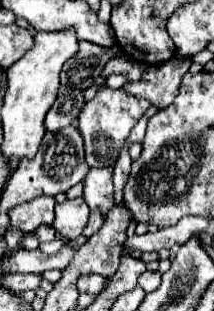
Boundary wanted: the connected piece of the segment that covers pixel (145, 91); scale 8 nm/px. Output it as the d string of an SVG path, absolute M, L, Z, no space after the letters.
M173 58L157 66L149 66L145 76L139 82L127 82L123 90L129 96L145 98L151 106L163 110L173 102L177 88L181 84L181 76L189 70L191 58Z

